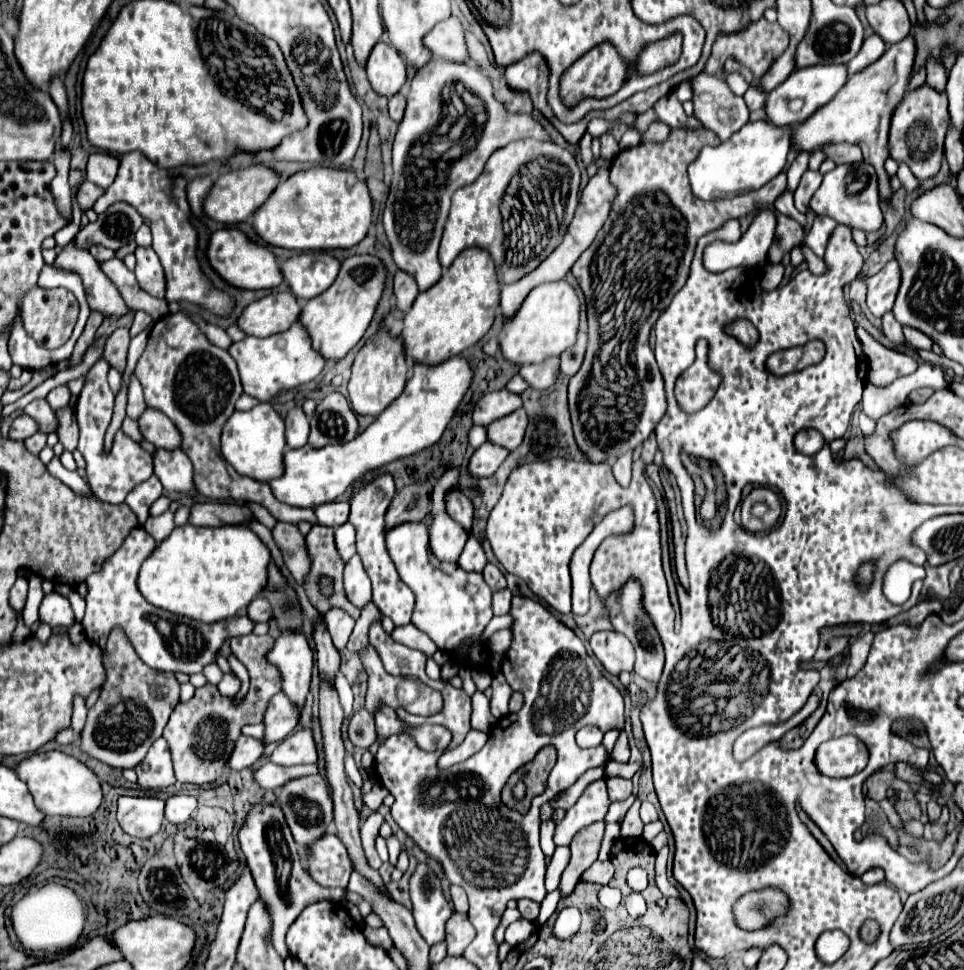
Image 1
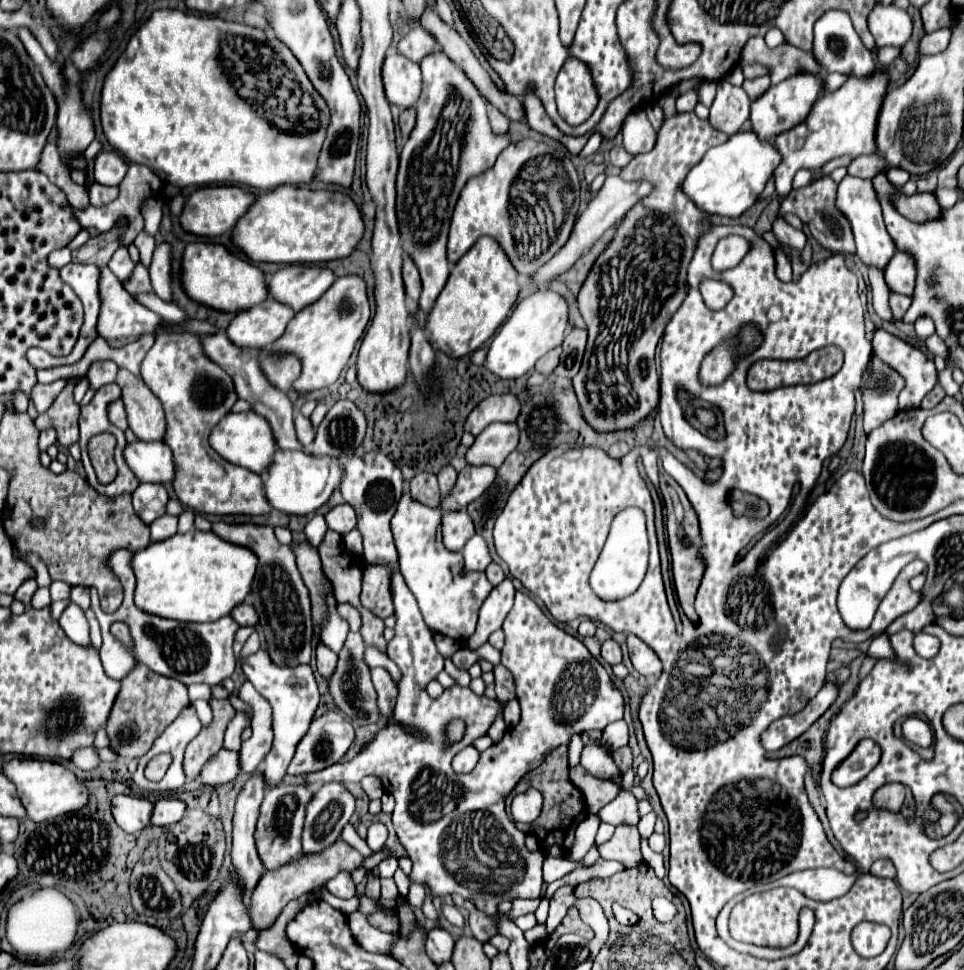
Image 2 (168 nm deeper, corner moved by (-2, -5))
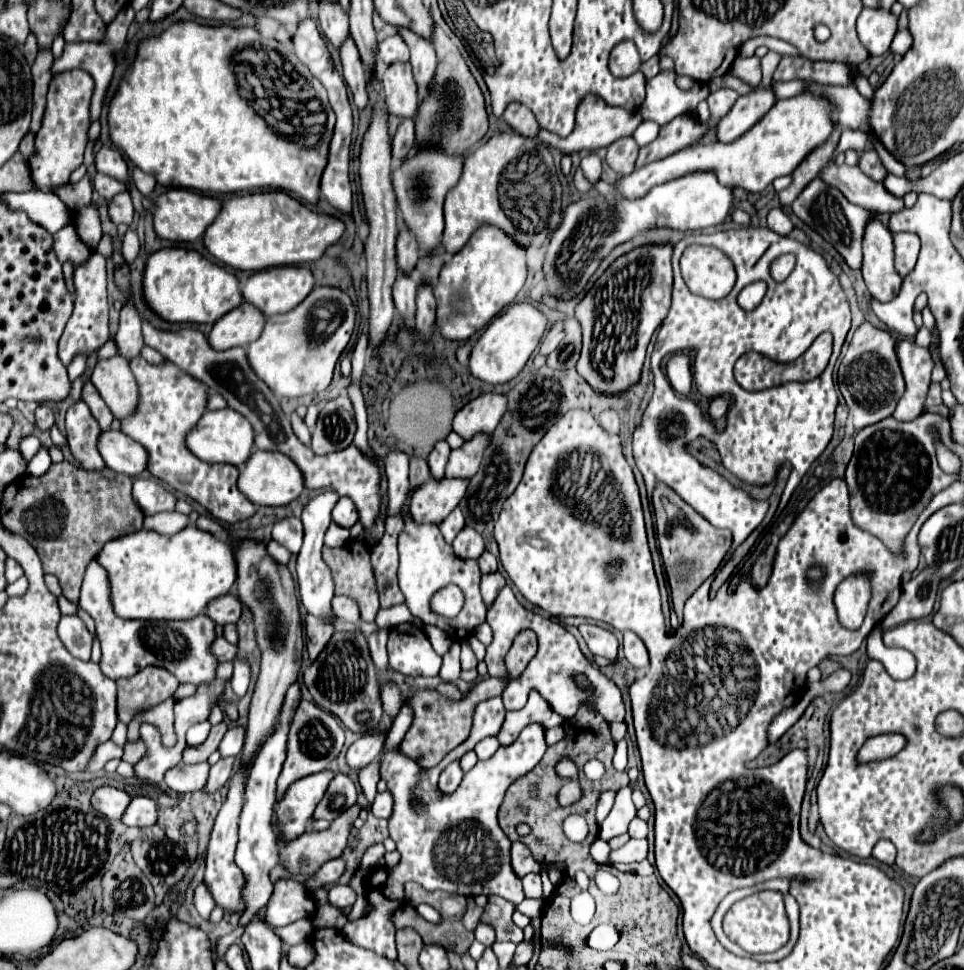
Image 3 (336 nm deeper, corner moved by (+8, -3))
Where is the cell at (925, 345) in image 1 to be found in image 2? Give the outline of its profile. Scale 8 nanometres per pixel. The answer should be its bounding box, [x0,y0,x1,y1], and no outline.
[915,315,935,341]

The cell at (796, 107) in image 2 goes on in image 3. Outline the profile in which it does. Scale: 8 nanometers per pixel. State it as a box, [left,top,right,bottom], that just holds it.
[717,87,777,143]

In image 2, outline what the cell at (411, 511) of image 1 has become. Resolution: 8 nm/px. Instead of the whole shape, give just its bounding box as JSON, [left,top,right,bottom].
[411,473,441,507]

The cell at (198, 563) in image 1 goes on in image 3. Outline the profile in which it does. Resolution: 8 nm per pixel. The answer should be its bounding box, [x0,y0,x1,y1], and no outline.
[99,525,237,619]

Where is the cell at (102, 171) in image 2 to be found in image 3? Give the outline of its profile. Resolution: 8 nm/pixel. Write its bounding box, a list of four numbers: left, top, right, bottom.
[95,147,129,187]

